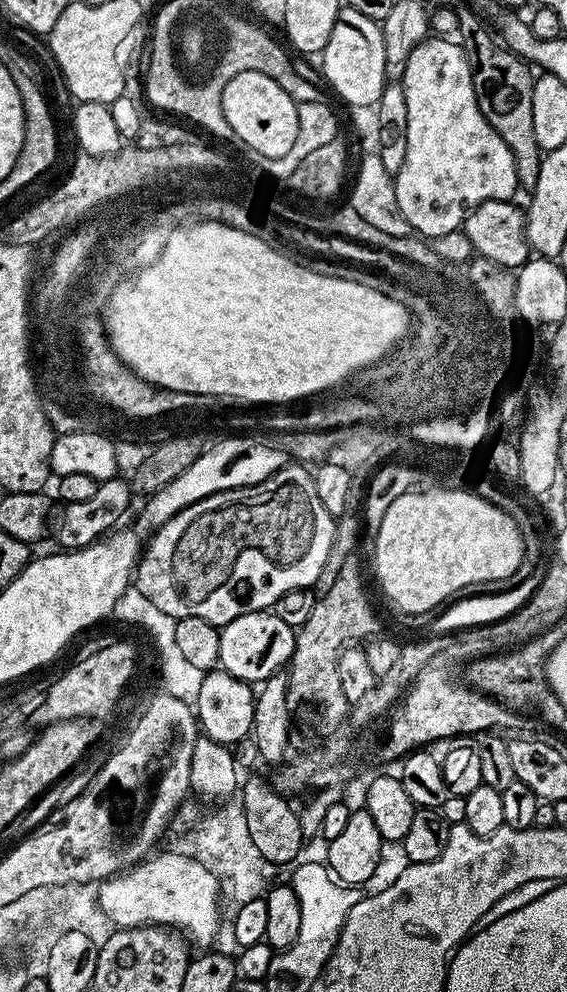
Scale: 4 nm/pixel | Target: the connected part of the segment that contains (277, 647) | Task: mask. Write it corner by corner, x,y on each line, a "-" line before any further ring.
272,610
242,614
220,628
219,667
239,680
263,682
277,675
291,661
295,642
294,628
282,622

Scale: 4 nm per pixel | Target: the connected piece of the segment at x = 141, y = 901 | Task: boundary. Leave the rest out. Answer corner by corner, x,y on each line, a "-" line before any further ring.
171,850
136,864
128,873
103,881
96,890
101,910
118,928
163,926
178,930
188,928
187,935
200,946
209,947
222,921
217,878
196,859

